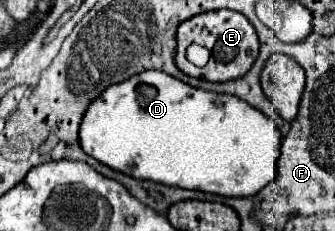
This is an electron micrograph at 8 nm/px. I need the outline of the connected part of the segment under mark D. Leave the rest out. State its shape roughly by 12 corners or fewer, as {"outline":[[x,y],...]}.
{"outline":[[164,71],[110,85],[80,147],[224,197],[278,173],[260,109]]}

